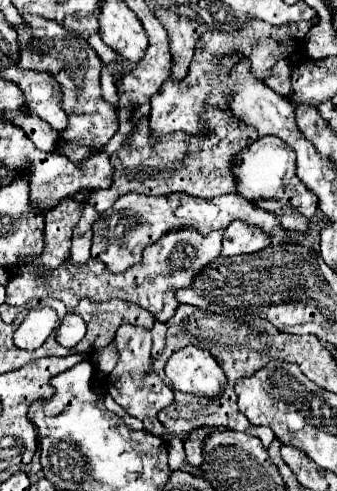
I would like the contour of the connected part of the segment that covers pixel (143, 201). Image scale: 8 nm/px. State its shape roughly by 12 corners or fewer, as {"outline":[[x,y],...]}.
{"outline":[[238,193],[122,195],[94,223],[92,257],[114,273],[174,227],[208,235],[234,219],[288,241]]}

